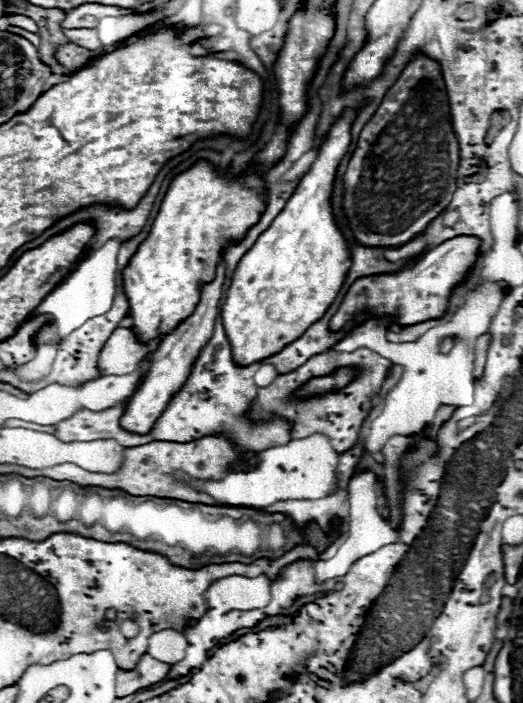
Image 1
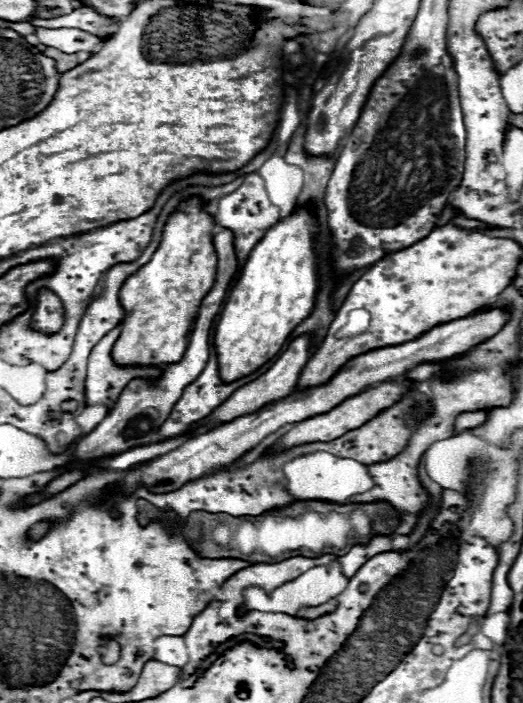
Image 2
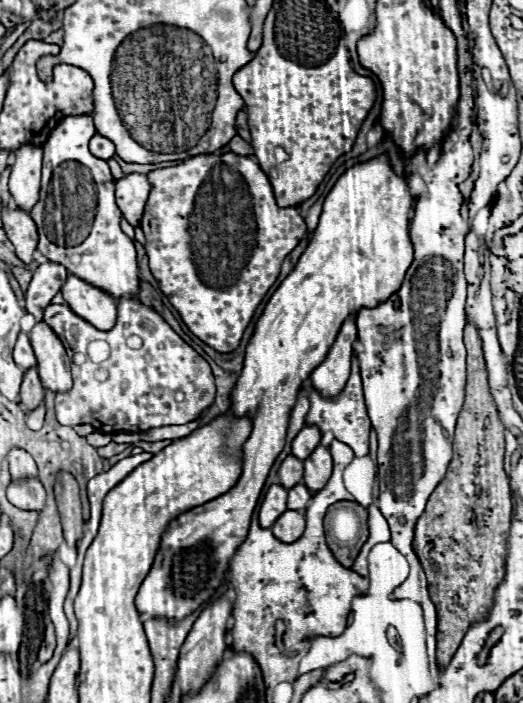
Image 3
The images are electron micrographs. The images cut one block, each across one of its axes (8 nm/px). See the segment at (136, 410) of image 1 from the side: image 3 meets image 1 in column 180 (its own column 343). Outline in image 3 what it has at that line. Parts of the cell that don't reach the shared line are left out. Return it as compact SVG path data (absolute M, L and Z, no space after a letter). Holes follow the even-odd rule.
M354 316L346 318L334 344L330 346L326 358L310 372L310 380L318 390L324 394L340 394L344 382L350 374L350 360L352 360L352 344L356 340L356 320Z

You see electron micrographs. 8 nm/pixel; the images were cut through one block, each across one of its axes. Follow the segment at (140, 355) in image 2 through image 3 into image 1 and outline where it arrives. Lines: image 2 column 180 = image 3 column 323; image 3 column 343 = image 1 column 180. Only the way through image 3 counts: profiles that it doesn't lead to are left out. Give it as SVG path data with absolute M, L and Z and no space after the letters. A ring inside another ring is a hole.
M200 160L190 170L178 174L160 206L158 216L154 218L154 224L150 228L150 236L146 242L138 248L138 252L132 256L130 264L122 270L124 278L124 294L130 304L130 318L132 318L132 332L136 334L138 342L148 344L154 338L164 338L176 326L186 320L200 302L202 288L212 282L216 274L216 266L220 262L220 256L228 242L240 238L248 226L256 224L260 218L260 210L264 210L264 202L260 202L260 180L256 176L246 176L244 180L234 180L220 170L214 170L208 162Z

